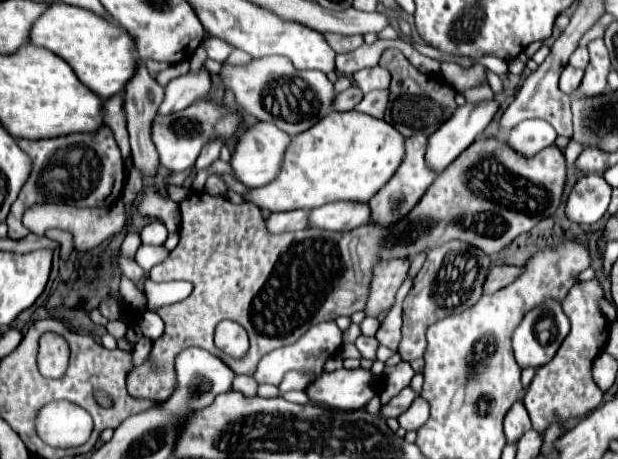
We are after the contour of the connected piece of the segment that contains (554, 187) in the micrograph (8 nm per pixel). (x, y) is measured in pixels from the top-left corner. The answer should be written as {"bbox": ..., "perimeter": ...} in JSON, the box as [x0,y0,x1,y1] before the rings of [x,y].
{"bbox":[126,138,566,400],"perimeter":[[[476,138],[472,146],[468,146],[444,172],[438,174],[432,188],[426,192],[424,200],[412,210],[408,220],[400,220],[392,232],[380,232],[380,228],[372,228],[366,224],[362,228],[350,232],[320,232],[320,228],[306,228],[300,232],[284,232],[284,234],[270,234],[264,228],[264,220],[260,208],[256,204],[244,202],[240,206],[228,202],[224,196],[210,196],[206,192],[190,194],[186,200],[180,202],[180,242],[168,254],[168,258],[156,264],[150,270],[152,282],[170,282],[170,280],[186,280],[194,284],[192,294],[176,304],[162,306],[158,310],[160,318],[164,320],[164,334],[152,346],[152,360],[160,360],[164,368],[160,374],[152,364],[142,364],[134,368],[126,378],[126,388],[130,396],[148,396],[148,400],[168,400],[176,390],[176,370],[174,360],[176,356],[190,348],[204,348],[212,354],[214,346],[214,328],[222,320],[234,320],[242,324],[250,336],[250,350],[242,360],[232,360],[230,356],[216,352],[214,356],[224,358],[222,362],[236,374],[254,376],[260,358],[276,348],[294,344],[300,336],[304,336],[312,326],[320,322],[334,320],[336,316],[350,316],[364,308],[368,296],[368,280],[372,278],[372,264],[376,260],[384,260],[384,256],[408,258],[416,256],[424,248],[434,248],[434,244],[444,244],[452,238],[468,240],[468,244],[476,244],[476,248],[496,254],[516,236],[530,232],[540,220],[550,218],[564,194],[566,186],[566,160],[564,154],[556,146],[544,148],[532,160],[524,160],[510,152],[510,148],[496,140],[496,138]]]}

